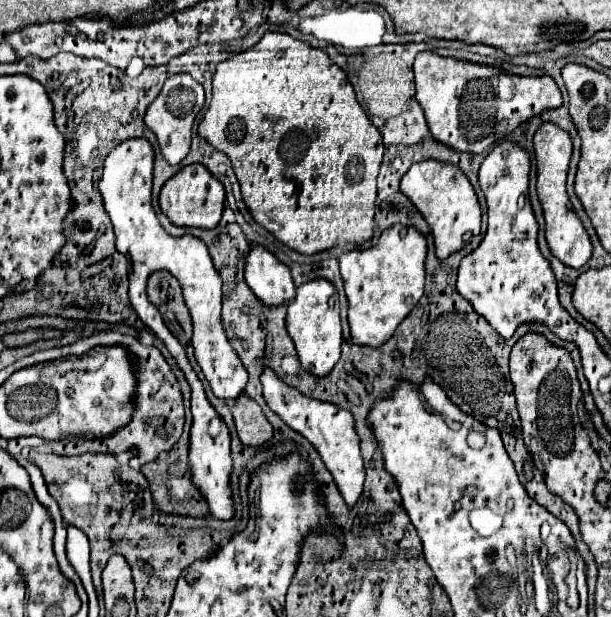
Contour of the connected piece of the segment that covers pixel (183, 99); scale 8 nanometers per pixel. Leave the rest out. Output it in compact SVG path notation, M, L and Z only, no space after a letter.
M176 74L166 80L158 98L148 106L144 122L156 134L160 152L170 164L180 164L190 150L190 130L196 114L204 106L204 88L188 74Z

